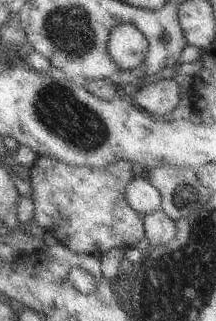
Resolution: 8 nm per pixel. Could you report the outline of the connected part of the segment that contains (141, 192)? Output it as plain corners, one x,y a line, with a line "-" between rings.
132,178
124,195
128,205
144,215
161,209
161,195
149,179

